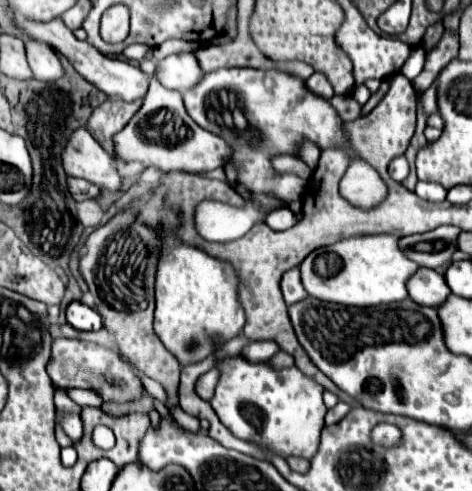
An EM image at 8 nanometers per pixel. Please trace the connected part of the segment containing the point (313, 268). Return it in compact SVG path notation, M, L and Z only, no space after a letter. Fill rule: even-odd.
M362 234L310 252L300 264L302 286L308 296L342 306L380 306L408 298L408 280L422 268L398 246L394 234Z

